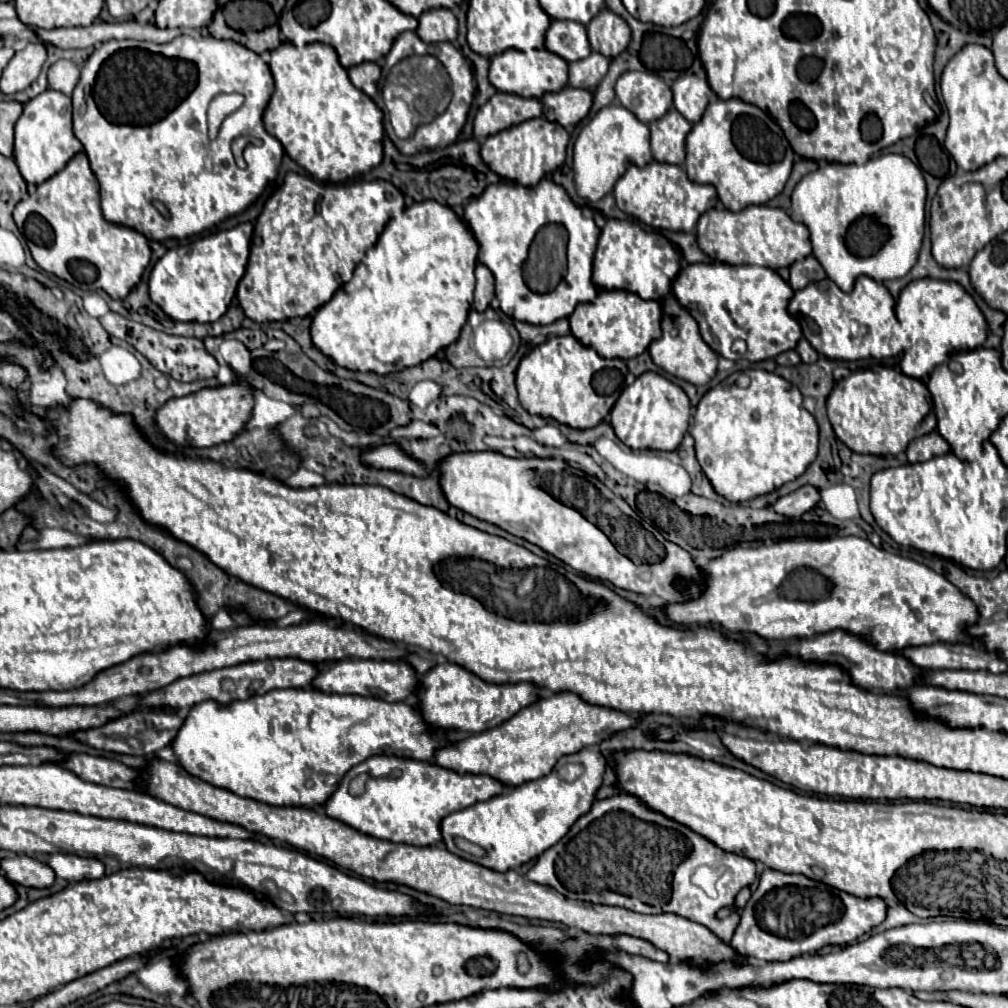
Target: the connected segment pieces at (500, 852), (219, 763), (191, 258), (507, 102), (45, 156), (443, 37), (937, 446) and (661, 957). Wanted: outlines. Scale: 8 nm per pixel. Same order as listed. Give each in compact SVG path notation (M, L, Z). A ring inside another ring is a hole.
M580 750L576 754L562 756L548 776L524 782L518 788L504 788L498 796L490 800L476 802L464 810L452 812L446 818L442 818L440 832L444 846L448 852L464 860L476 862L484 868L490 868L494 872L514 870L538 858L546 848L554 846L570 830L574 820L578 820L578 816L584 816L592 808L594 794L602 784L604 772L606 772L606 760L600 752ZM566 764L580 766L580 774L574 780L566 780L562 776L562 768ZM454 836L478 844L484 850L484 856L476 858L472 854L458 850L454 846Z
M288 688L270 690L246 700L234 700L228 706L214 700L192 706L170 748L186 772L238 796L262 800L274 806L316 806L328 800L340 778L352 766L370 756L398 756L428 762L432 760L434 750L444 744L444 738L432 736L416 706L364 696L326 694L312 688Z
M238 224L232 230L224 230L212 236L204 236L194 240L186 246L176 246L168 250L152 268L150 274L150 298L174 320L180 322L216 322L228 308L230 300L234 298L236 286L244 276L248 254L250 254L250 238L252 238L252 224Z
M496 92L474 118L474 136L486 138L514 124L542 116L542 104L538 98L522 98L516 94Z
M48 88L24 104L24 112L16 122L14 160L28 184L42 184L60 172L68 160L82 150L80 140L72 132L72 100L66 94Z
M434 8L420 16L420 26L416 34L424 42L456 42L458 20L448 8Z
M930 432L926 436L912 440L906 450L908 462L924 462L934 456L942 456L946 452L950 452L950 446L946 444L946 440L942 440L942 436L938 432Z
M618 934L618 936L612 936L614 938L614 946L628 952L628 954L636 954L636 956L646 956L650 960L658 960L658 962L666 962L670 960L668 954L660 948L656 948L654 944L650 944L648 940L642 940L642 938L634 938L634 936L628 936L628 934Z

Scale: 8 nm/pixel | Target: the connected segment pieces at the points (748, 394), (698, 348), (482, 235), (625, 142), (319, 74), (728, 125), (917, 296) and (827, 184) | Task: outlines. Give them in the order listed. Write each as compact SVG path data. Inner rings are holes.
M750 368L744 370L744 374L750 378L750 384L746 388L736 384L740 376L740 372L736 372L702 396L690 430L690 434L694 436L696 458L704 474L708 476L714 490L730 502L746 502L780 488L782 484L802 476L818 454L818 424L814 416L802 406L800 390L784 378L766 370Z
M674 296L666 298L662 302L662 336L658 340L654 340L648 348L652 360L656 366L660 366L662 370L666 370L670 376L682 378L690 384L708 384L714 374L716 374L716 366L718 366L718 356L716 352L702 340L700 332L698 332L698 324L694 324L694 318L686 312L686 308L682 308Z
M544 178L530 188L514 182L490 184L480 198L472 198L464 206L464 220L480 246L478 262L488 266L496 278L496 298L506 316L528 324L552 324L554 320L568 318L580 302L590 302L598 294L592 284L592 258L600 230L568 198L564 188L552 180ZM548 222L560 222L567 230L567 274L550 294L534 294L522 280L522 262L528 256L534 234Z
M610 104L602 108L578 134L574 142L574 184L580 198L586 198L590 202L596 202L612 192L616 180L626 172L630 164L642 168L650 164L652 152L650 152L650 130L646 124L642 124L630 110Z
M290 42L280 44L272 50L270 70L276 82L276 90L264 112L266 130L278 138L288 152L288 156L306 168L316 180L338 184L356 174L364 174L382 162L382 138L384 138L384 114L372 102L370 96L358 92L350 84L348 72L340 66L338 54L328 44L308 44L304 48L294 48Z
M738 98L714 100L686 138L686 172L692 182L712 184L722 204L738 212L750 204L766 204L784 190L794 152L778 124L760 108Z
M932 278L912 280L900 294L896 304L896 318L900 324L900 332L896 336L902 336L904 344L904 352L896 354L901 356L900 368L906 376L918 380L930 376L930 372L948 360L952 352L980 348L988 334L988 324L976 302L956 282L942 282Z
M884 154L862 166L826 162L816 172L806 174L792 192L792 220L806 224L816 260L826 270L828 278L842 288L842 292L850 292L858 276L870 276L876 282L884 282L908 274L908 270L916 264L922 246L924 204L926 184L922 170L902 154ZM870 216L888 228L890 238L872 258L858 258L846 246L846 230L858 218L860 220L854 224L854 230L880 230ZM826 236L830 236L830 254L818 254L822 248L826 250Z

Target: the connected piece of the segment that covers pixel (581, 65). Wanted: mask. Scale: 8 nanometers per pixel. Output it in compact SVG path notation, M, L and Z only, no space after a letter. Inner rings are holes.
M592 52L586 60L578 60L574 64L568 64L568 84L572 88L582 90L596 90L600 80L606 76L610 66L610 60L598 52Z

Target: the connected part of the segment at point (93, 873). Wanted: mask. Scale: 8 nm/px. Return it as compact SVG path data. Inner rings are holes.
M52 854L48 864L54 868L58 878L68 882L82 882L104 876L104 864L94 858L70 856L70 854Z

